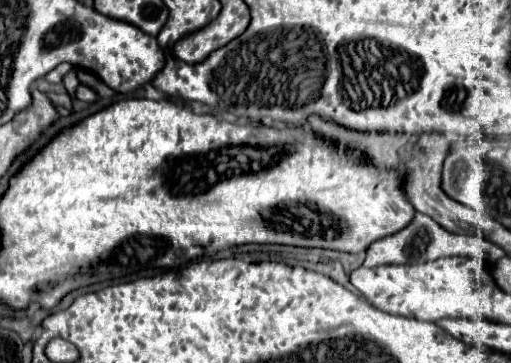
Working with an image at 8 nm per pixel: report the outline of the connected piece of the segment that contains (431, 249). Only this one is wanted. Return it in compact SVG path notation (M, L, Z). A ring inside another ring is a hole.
M418 212L404 230L388 236L384 240L374 242L370 246L370 250L366 252L364 266L374 268L374 266L384 266L384 264L422 264L428 260L444 258L444 256L470 256L470 250L474 252L472 236L452 234L452 232L444 230L442 226L438 226L430 216Z

